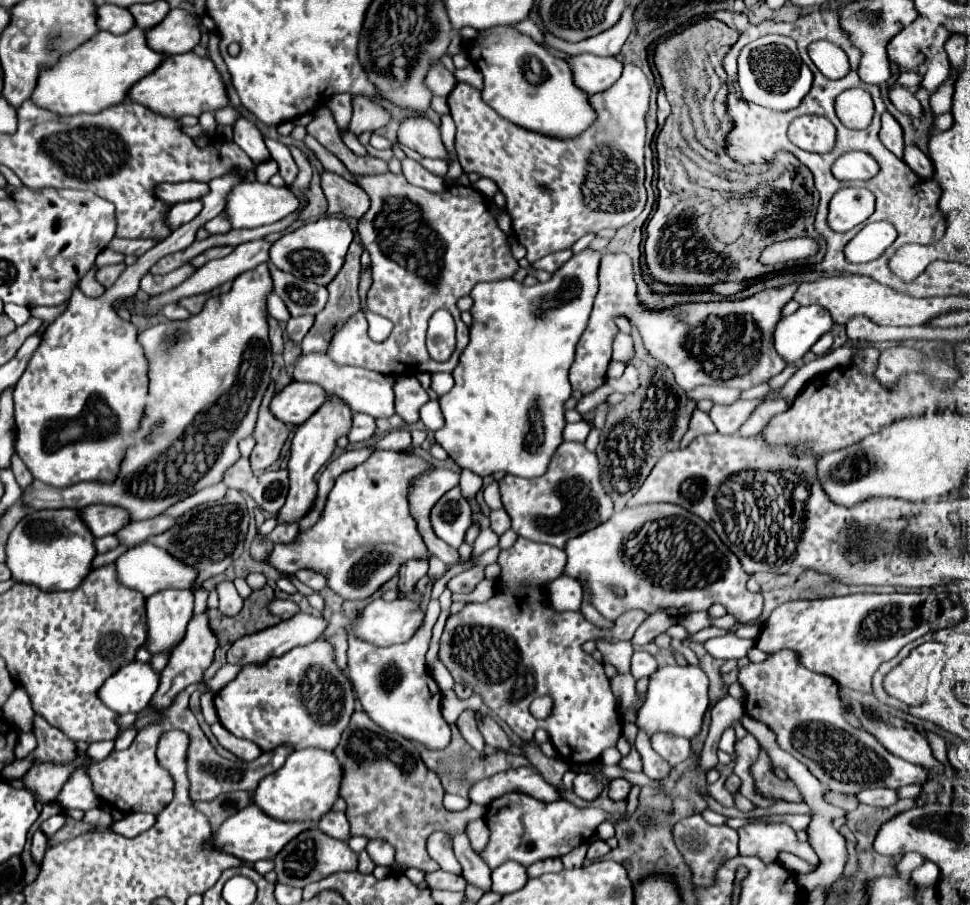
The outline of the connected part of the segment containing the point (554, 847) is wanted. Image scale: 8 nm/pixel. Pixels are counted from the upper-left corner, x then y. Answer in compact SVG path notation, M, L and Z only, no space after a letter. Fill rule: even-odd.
M511 792L489 804L485 822L491 830L491 840L481 856L489 864L489 868L497 868L509 860L529 866L545 858L561 858L575 846L587 842L595 834L597 826L609 818L611 812L605 812L601 808L577 808L569 800L545 804L521 792Z

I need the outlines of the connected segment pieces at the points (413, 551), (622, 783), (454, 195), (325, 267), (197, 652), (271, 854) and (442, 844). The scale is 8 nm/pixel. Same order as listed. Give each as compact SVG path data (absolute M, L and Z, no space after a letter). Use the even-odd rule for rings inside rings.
M373 452L367 462L337 478L321 520L309 532L299 534L297 542L275 544L265 564L281 574L295 574L301 568L317 570L327 578L327 586L347 600L371 596L399 572L403 562L431 556L407 504L411 478L429 468L429 462L413 454Z
M616 778L610 781L608 791L613 801L625 800L632 788L632 785L623 778Z
M387 172L383 176L357 176L361 188L371 196L371 208L369 212L359 220L359 236L363 240L363 246L367 252L371 250L371 262L373 262L373 284L367 292L367 308L375 314L381 314L393 322L393 332L385 342L373 342L367 334L367 320L365 314L359 310L353 314L343 328L337 330L337 336L329 342L327 354L337 364L347 366L359 366L367 370L375 370L381 374L409 374L415 376L419 372L451 372L457 362L459 354L469 342L469 328L461 320L461 312L455 306L461 296L467 296L477 282L491 282L491 280L503 280L511 278L519 264L511 254L511 248L507 244L507 234L499 230L493 216L482 216L488 207L485 198L472 187L464 187L453 184L451 188L445 188L443 192L435 194L417 186L411 186L403 176L397 176L393 172ZM439 308L445 308L455 318L457 326L457 348L453 356L445 362L437 362L429 356L425 348L425 330L427 320L431 314Z
M329 216L329 218L323 218L319 222L307 224L299 230L279 238L277 242L273 242L271 262L279 270L285 270L285 272L293 274L299 280L309 280L309 282L327 286L337 276L337 272L341 270L351 240L353 240L353 232L351 232L349 224L345 220Z
M205 614L195 616L195 618L189 622L189 626L187 626L185 638L183 638L181 644L173 650L169 664L167 664L165 670L161 672L161 686L159 686L159 690L155 692L155 696L153 696L153 700L149 702L149 706L151 706L155 712L165 710L165 708L169 708L169 706L173 704L175 696L177 696L181 690L185 690L185 688L191 686L191 684L201 684L201 682L203 682L203 672L211 666L211 662L213 662L213 652L215 652L217 646L219 646L219 644L217 644L217 638L215 638L215 634L213 634L211 628L209 628L207 616L205 616Z
M255 804L253 806L247 806L245 810L239 810L235 816L227 818L223 822L223 826L213 834L213 846L217 848L223 848L225 852L237 856L239 860L243 862L249 862L249 864L255 864L257 860L269 860L269 858L275 858L277 852L281 852L281 848L285 848L285 844L289 840L293 840L293 836L309 830L309 828L315 828L317 822L281 822L281 820L273 820L271 816L265 816Z
M437 832L437 834L429 836L427 852L441 866L441 870L447 870L453 874L461 872L461 866L453 854L453 840L447 832Z

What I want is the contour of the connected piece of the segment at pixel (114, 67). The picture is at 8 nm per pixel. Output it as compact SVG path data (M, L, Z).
M137 26L121 36L99 32L77 50L65 54L55 68L43 70L31 100L37 106L57 112L61 116L97 114L113 104L121 104L127 98L129 88L137 80L151 74L163 62L163 58L165 54L155 52L147 46L145 30Z

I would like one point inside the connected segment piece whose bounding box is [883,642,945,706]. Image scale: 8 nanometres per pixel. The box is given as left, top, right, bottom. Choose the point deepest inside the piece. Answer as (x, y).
(908, 682)

